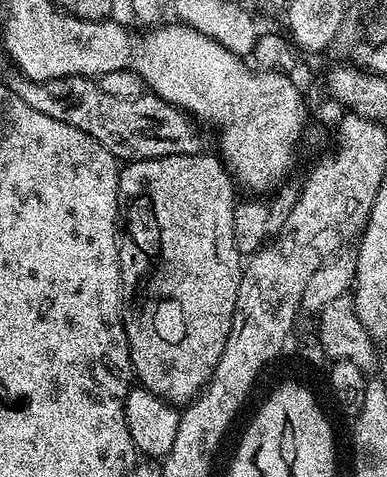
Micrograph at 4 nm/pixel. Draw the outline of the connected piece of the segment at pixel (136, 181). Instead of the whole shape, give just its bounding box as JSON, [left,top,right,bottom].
[117,153,242,405]

